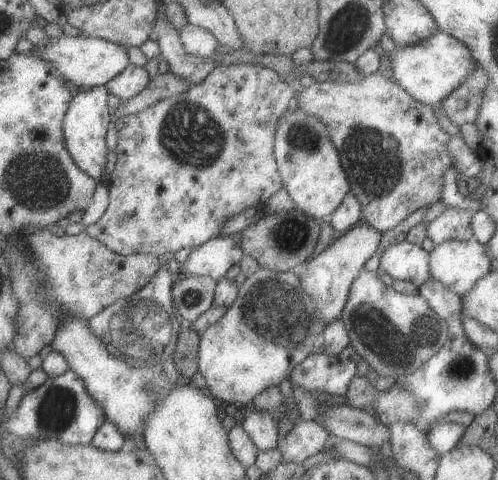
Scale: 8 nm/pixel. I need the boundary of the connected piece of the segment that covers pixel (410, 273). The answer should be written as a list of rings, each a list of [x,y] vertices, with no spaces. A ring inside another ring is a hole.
[[[407,240],[387,246],[380,259],[380,269],[393,280],[411,281],[415,288],[433,279],[431,254]]]

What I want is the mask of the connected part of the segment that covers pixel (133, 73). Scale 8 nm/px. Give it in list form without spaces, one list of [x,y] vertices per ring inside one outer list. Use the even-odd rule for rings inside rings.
[[[130,64],[121,74],[110,80],[106,85],[110,93],[118,97],[121,101],[129,100],[141,94],[151,82],[149,72],[145,67]]]

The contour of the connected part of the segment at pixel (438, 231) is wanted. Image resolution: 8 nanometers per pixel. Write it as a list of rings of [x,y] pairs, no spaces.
[[[449,207],[434,221],[430,221],[427,230],[430,240],[435,245],[443,244],[447,240],[472,241],[475,232],[472,226],[473,212]]]

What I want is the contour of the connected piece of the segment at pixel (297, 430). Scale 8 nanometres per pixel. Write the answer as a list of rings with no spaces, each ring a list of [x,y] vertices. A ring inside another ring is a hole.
[[[298,420],[285,440],[279,441],[278,450],[289,463],[304,463],[308,458],[324,451],[329,438],[328,428],[314,420]]]

